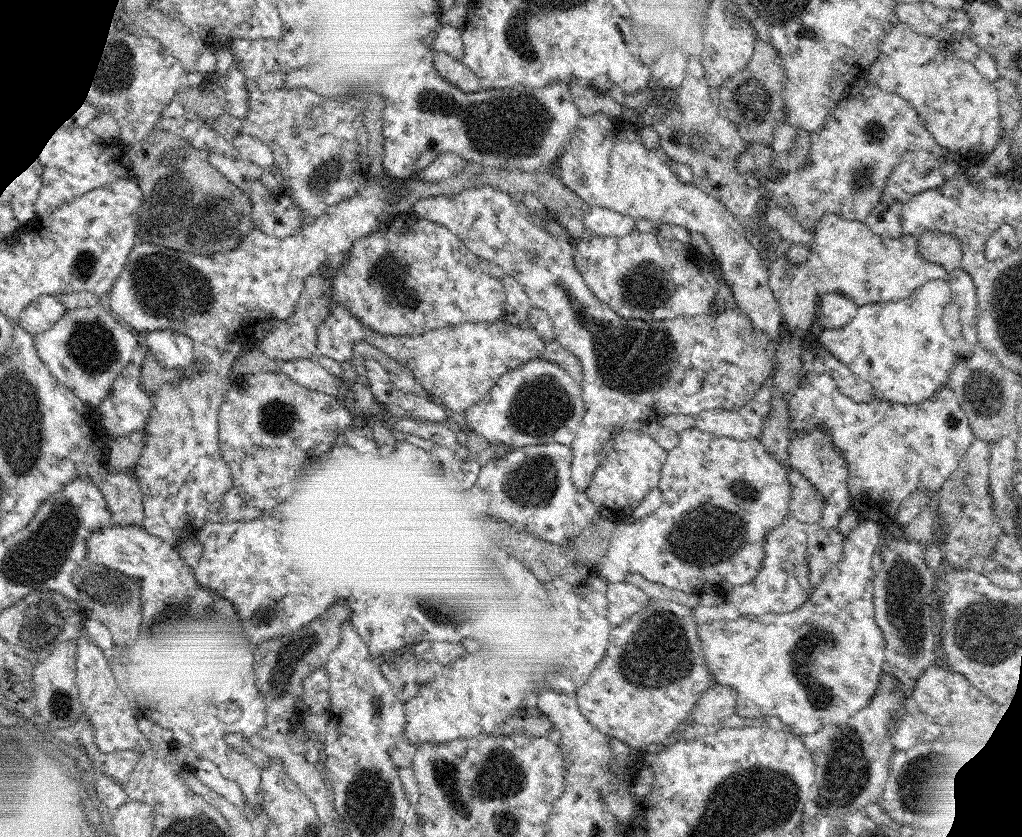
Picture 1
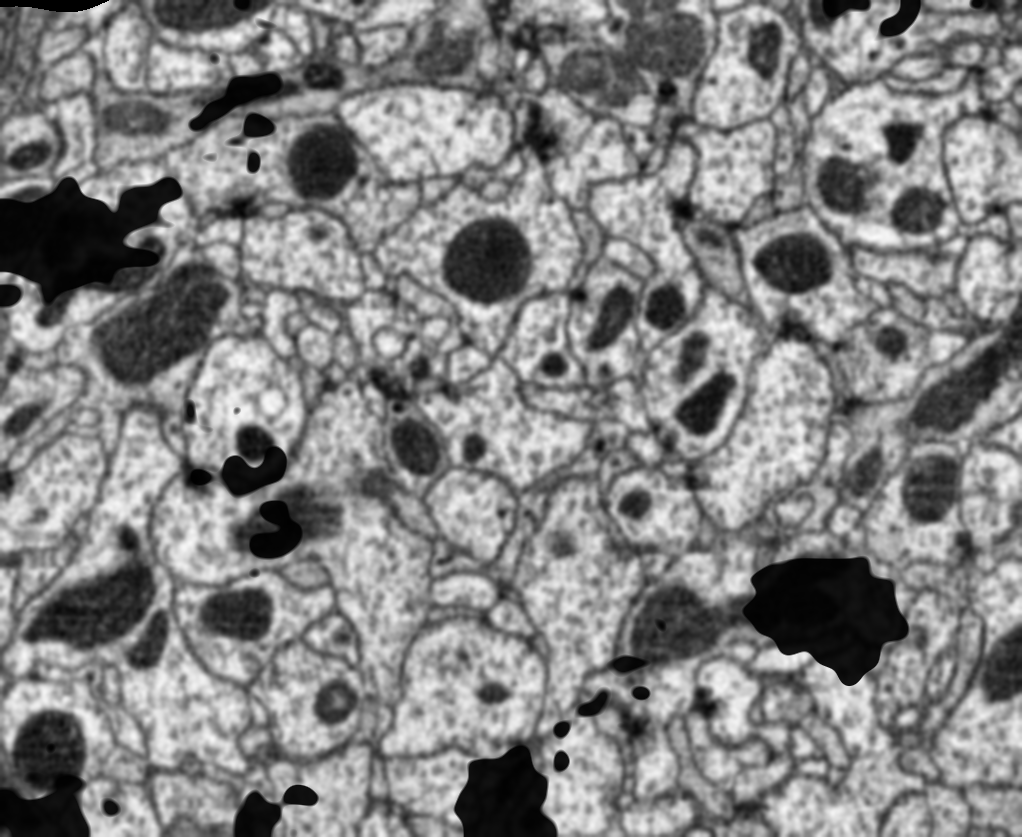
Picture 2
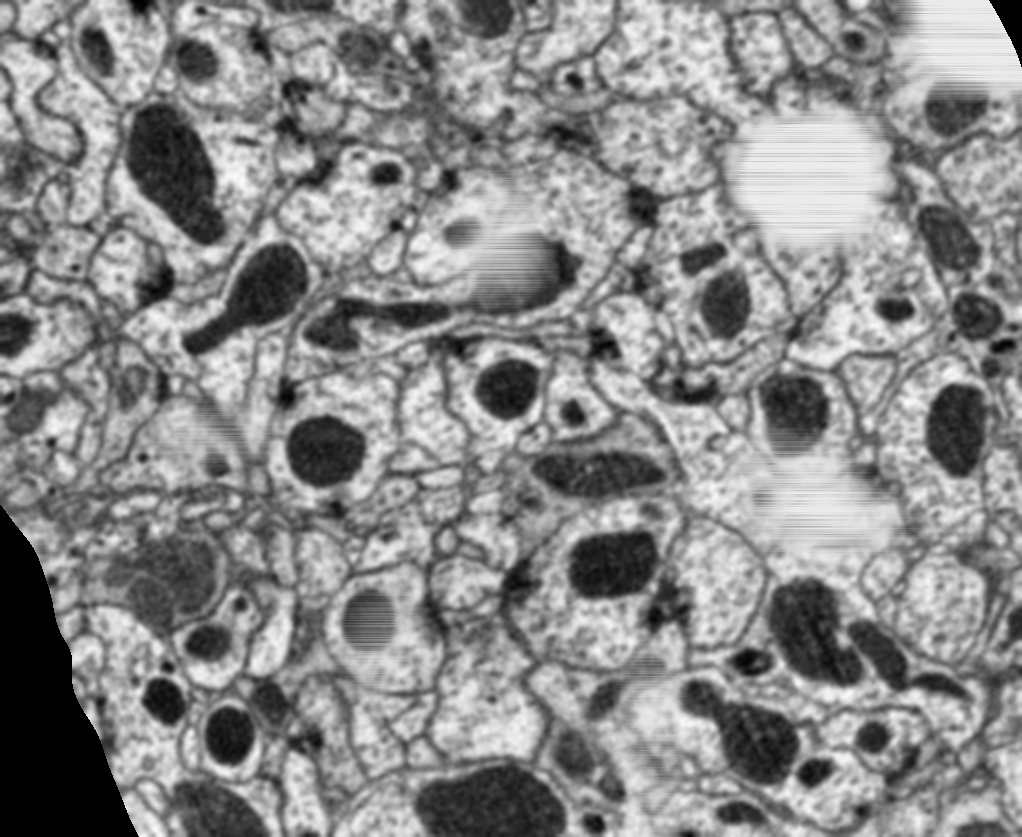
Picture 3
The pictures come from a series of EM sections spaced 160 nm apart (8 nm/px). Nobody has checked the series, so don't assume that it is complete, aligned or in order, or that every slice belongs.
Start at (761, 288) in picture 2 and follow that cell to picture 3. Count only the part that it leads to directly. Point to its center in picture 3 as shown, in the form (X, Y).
(189, 179)

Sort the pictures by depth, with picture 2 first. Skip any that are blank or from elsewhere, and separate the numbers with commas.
2, 3, 1

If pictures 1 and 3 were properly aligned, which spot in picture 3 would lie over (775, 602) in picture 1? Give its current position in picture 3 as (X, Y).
(813, 286)

